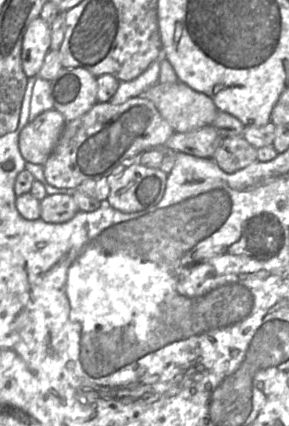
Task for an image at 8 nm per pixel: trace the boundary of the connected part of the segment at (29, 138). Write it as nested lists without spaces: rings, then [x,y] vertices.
[[[55,109],[45,111],[28,122],[19,135],[19,150],[23,159],[43,166],[66,123],[63,115]]]

